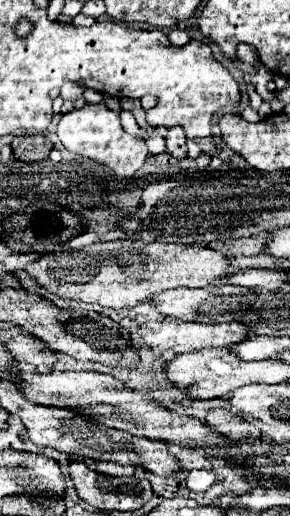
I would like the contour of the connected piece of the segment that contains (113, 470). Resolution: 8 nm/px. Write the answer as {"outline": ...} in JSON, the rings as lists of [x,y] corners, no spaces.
{"outline":[[[87,459],[89,467],[95,469],[97,473],[103,475],[111,475],[111,477],[133,477],[135,467],[133,465],[115,465],[115,463],[107,463],[107,461],[91,461]]]}

